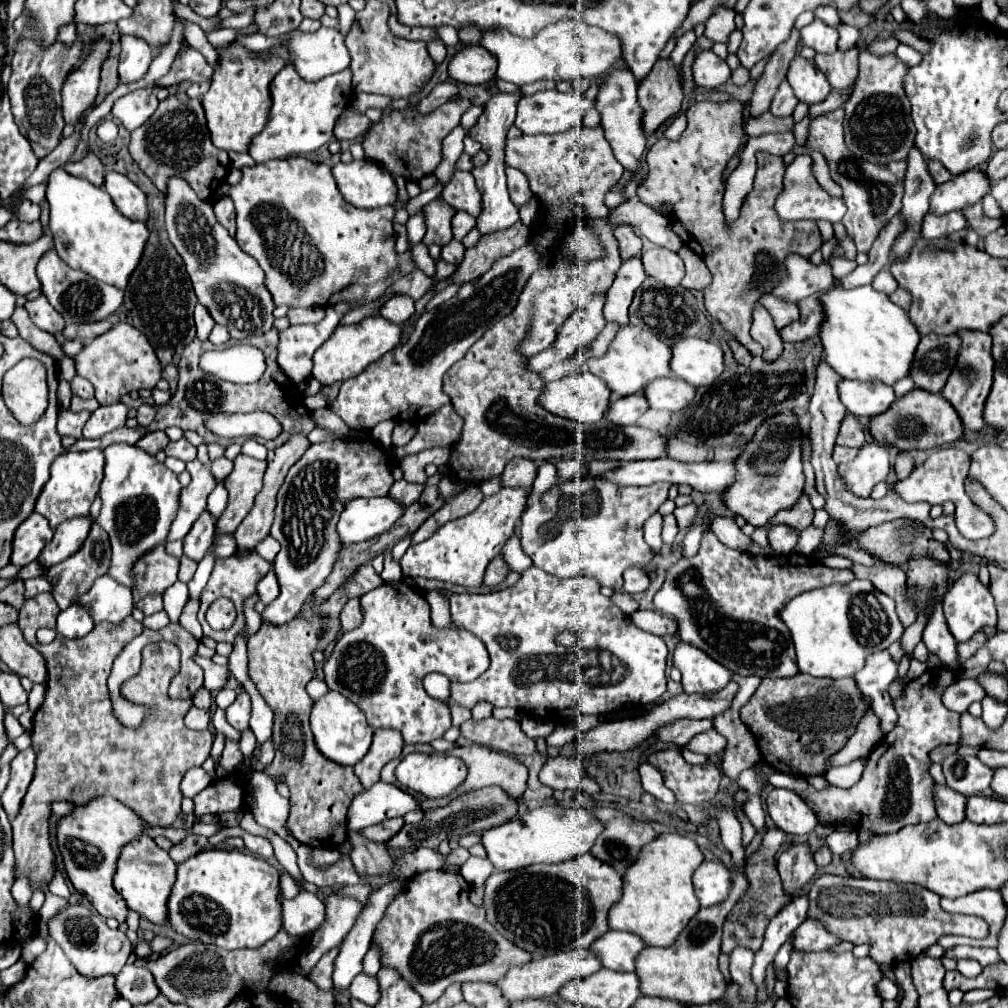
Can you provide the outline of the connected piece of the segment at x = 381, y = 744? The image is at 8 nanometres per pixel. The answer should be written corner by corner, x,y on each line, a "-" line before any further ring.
390,728
376,730
372,746
368,754
354,766
356,776
360,778
364,788
374,786
380,780
380,770
394,758
400,756
404,748
404,740
400,732
394,732

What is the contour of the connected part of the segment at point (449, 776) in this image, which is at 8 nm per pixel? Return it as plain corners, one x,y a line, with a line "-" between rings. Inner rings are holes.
413,752
398,764
396,778
426,798
444,798
466,780
466,764
450,756

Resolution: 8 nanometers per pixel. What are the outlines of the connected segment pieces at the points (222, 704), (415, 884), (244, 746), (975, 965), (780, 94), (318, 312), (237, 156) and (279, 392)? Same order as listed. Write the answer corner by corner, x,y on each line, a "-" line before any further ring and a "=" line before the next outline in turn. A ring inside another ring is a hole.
222,688
218,694
216,694
216,698
214,698
214,702
216,702
216,706
218,708
228,708
232,702
234,702
234,698
236,698
236,692
234,690
230,690
230,688
=
426,870
410,878
374,932
372,940
382,948
382,964
396,968
426,1004
438,1000
454,982
498,982
510,968
532,960
530,952
506,940
486,920
486,910
474,906
468,892
470,884
460,872
-
436,928
438,934
432,934
=
246,730
246,732
242,734
242,740
240,740
240,750
242,750
242,754
244,754
246,760
252,758
254,748
256,748
256,736
254,736
252,730
=
961,959
957,961
956,969
966,977
975,977
982,972
982,966
976,960
=
784,80
784,82
780,84
780,88
778,88
778,92
774,94
770,112
772,112
774,116
790,116
796,104
798,104
798,98
794,96
790,84
=
292,308
288,310
290,324
318,324
324,318
322,308
=
231,151
229,152
229,158
231,161
231,165
235,166
234,168
241,169
242,166
248,165
253,166
255,165
255,161
248,153
238,153
=
268,330
262,336
256,336
256,346
266,354
266,372
264,376
254,382
254,384
230,384
230,382
222,382
214,376
208,376
200,370
199,360
204,353
204,342
200,342
198,338
194,338
184,348
180,364
178,364
178,374
180,374
180,382
178,382
178,390
172,394
170,402
158,408
158,416
154,418
154,422
148,426
148,430
166,430
168,426
178,426
182,430
194,430
198,432
206,444
222,444
222,440
218,436
214,436
212,432
208,432
204,428
204,420
210,414
218,414
218,412
270,412
280,424
282,424
282,432
278,438
274,438
272,442
264,442
264,446
268,450
282,446
292,434
308,434
314,430
314,422
310,418
310,412
306,406
302,406
302,396
298,390
294,390
294,384
282,374
282,370
276,364
276,348
278,348
278,330

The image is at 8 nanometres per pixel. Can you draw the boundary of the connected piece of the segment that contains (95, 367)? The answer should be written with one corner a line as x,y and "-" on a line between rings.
118,322
114,328
110,328
110,332
94,338
72,360
76,364
76,372
94,384
96,400
100,404
114,404
124,394
130,394
134,390
152,390
162,378
162,368
150,342
146,336
142,336
142,332
138,332
138,328
126,322

